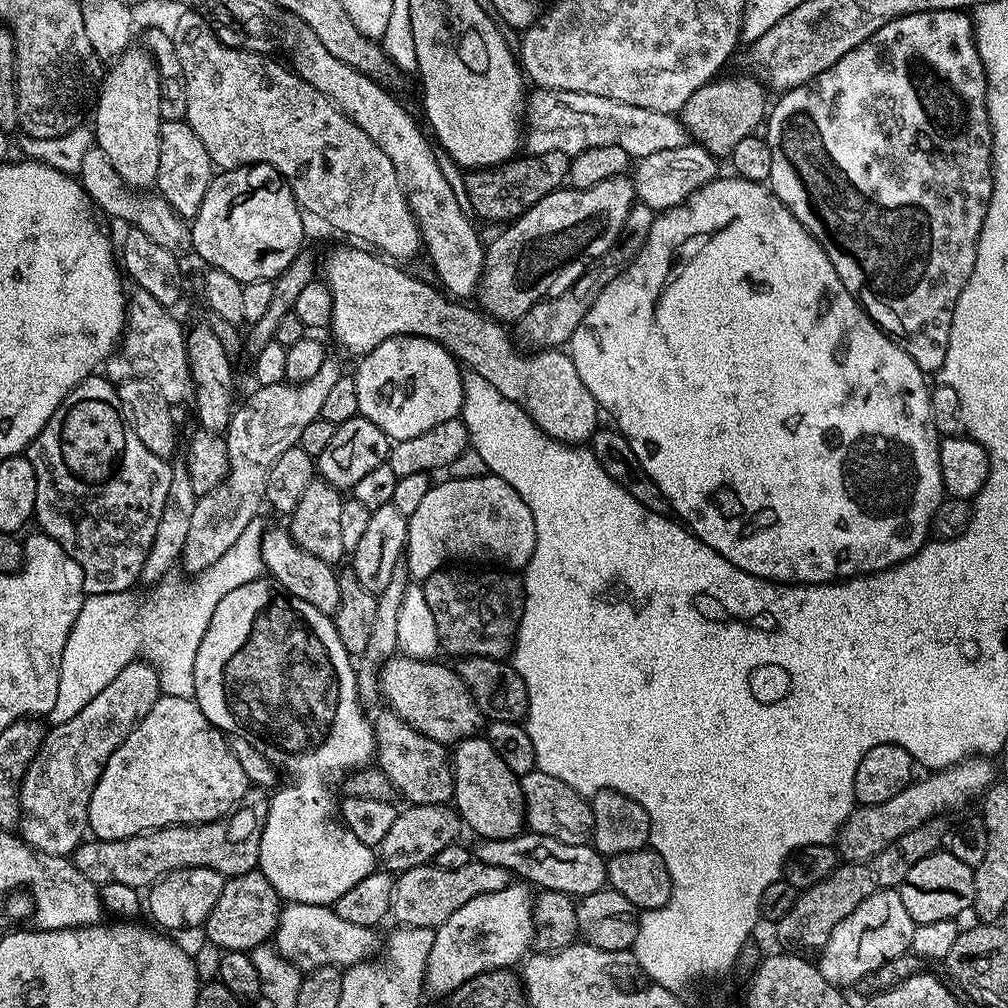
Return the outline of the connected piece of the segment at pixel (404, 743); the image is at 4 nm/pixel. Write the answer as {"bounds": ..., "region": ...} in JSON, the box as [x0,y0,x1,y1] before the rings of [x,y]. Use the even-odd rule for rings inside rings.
{"bounds":[374,710,456,804],"region":[[[392,710],[374,720],[374,760],[412,804],[448,804],[456,790],[454,760],[449,749]]]}

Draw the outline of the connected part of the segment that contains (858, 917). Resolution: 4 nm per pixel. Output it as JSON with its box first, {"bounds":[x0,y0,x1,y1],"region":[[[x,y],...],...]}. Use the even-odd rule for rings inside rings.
{"bounds":[818,890,915,986],"region":[[[885,890],[870,894],[858,907],[846,914],[828,935],[828,941],[819,949],[818,967],[826,982],[837,986],[854,986],[886,962],[905,955],[911,949],[915,922],[906,914],[899,891]]]}

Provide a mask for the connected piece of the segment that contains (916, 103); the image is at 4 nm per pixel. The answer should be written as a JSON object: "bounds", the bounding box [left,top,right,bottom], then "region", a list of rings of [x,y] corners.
{"bounds":[766,8,992,374],"region":[[[943,8],[937,12],[915,12],[886,22],[886,26],[870,34],[866,42],[842,54],[834,66],[802,86],[789,88],[773,108],[771,105],[766,116],[766,139],[771,159],[767,183],[772,193],[786,205],[790,214],[794,214],[794,218],[798,218],[798,222],[802,222],[802,226],[806,226],[822,250],[826,250],[838,278],[842,278],[842,286],[856,297],[869,318],[904,348],[925,374],[939,373],[946,362],[954,306],[974,270],[976,243],[992,197],[992,128],[988,125],[984,67],[976,52],[973,31],[969,21],[968,24],[964,21],[964,16],[963,11]]]}

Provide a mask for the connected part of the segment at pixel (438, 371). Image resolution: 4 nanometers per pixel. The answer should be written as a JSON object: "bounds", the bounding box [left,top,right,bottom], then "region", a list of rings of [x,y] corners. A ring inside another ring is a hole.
{"bounds":[354,336,464,441],"region":[[[395,336],[383,340],[373,352],[367,353],[354,371],[358,386],[359,415],[365,416],[374,426],[387,434],[389,441],[418,438],[426,430],[434,430],[447,420],[455,420],[464,406],[464,378],[461,365],[455,356],[438,340],[427,340],[424,336]]]}

